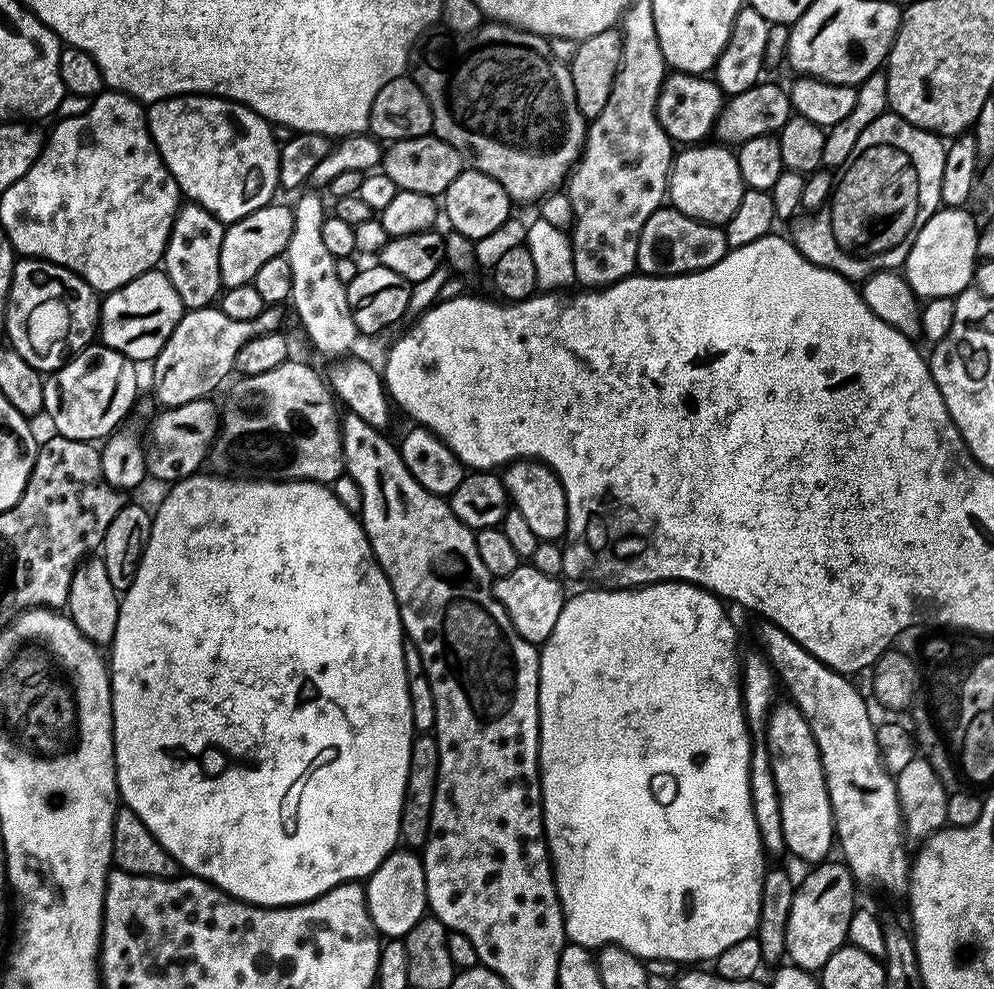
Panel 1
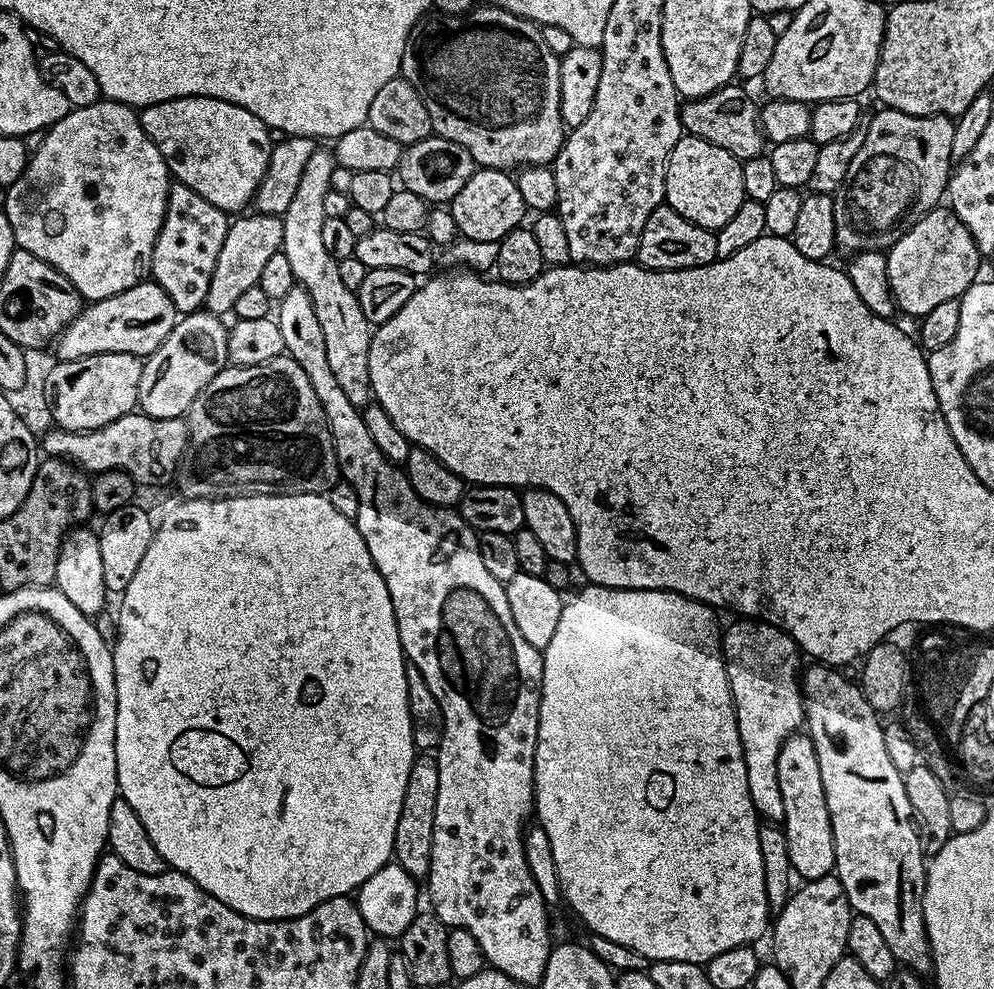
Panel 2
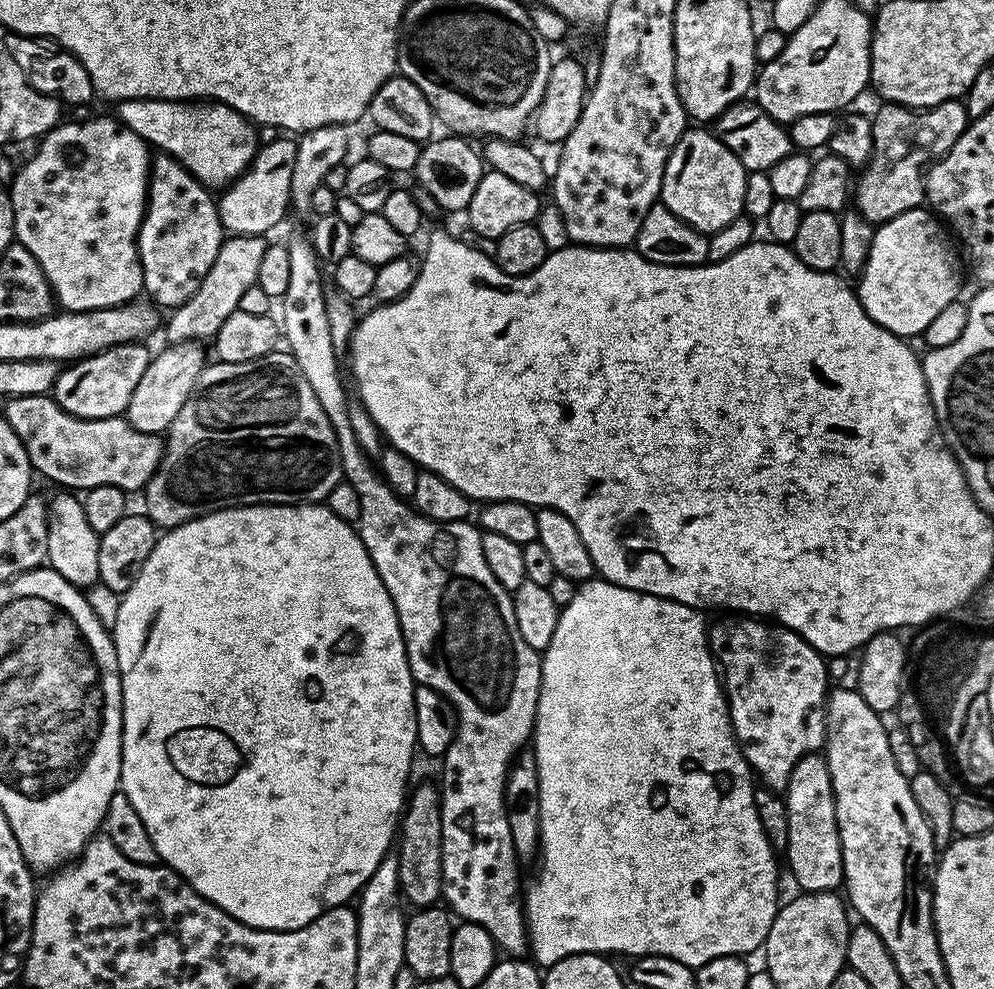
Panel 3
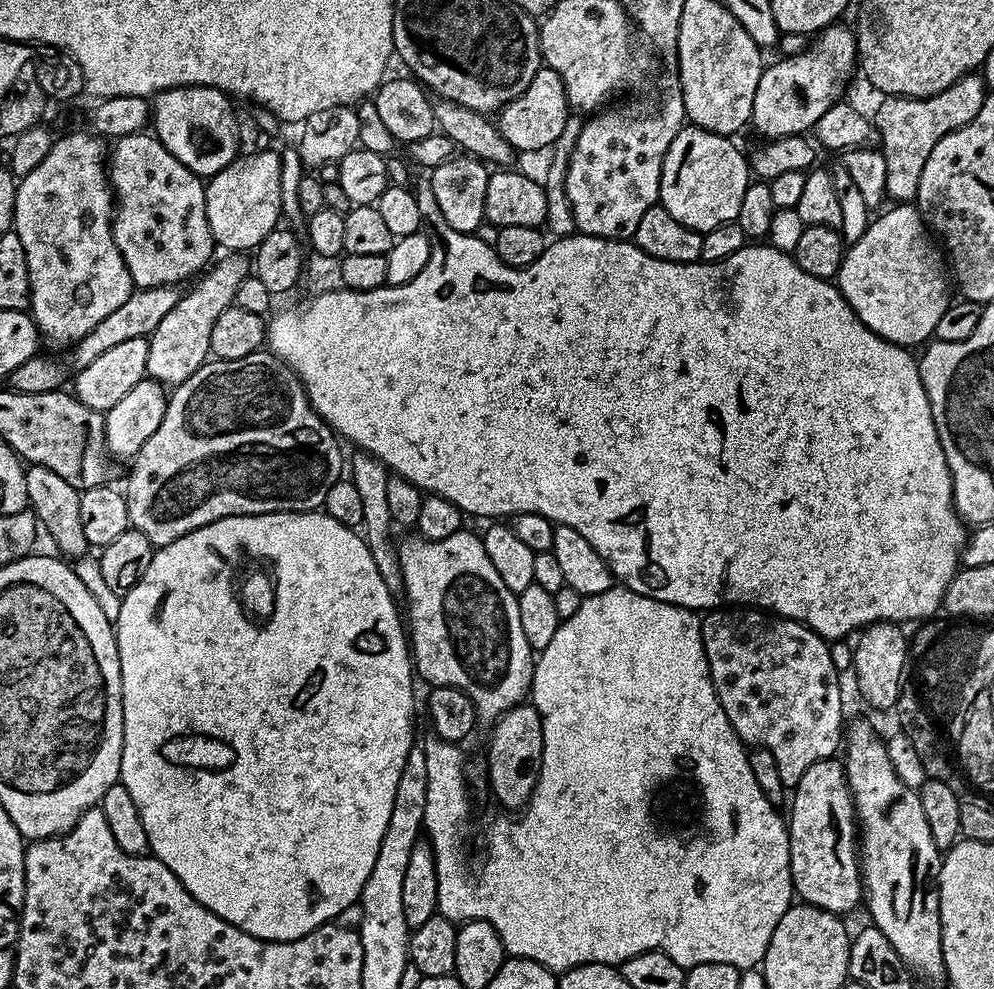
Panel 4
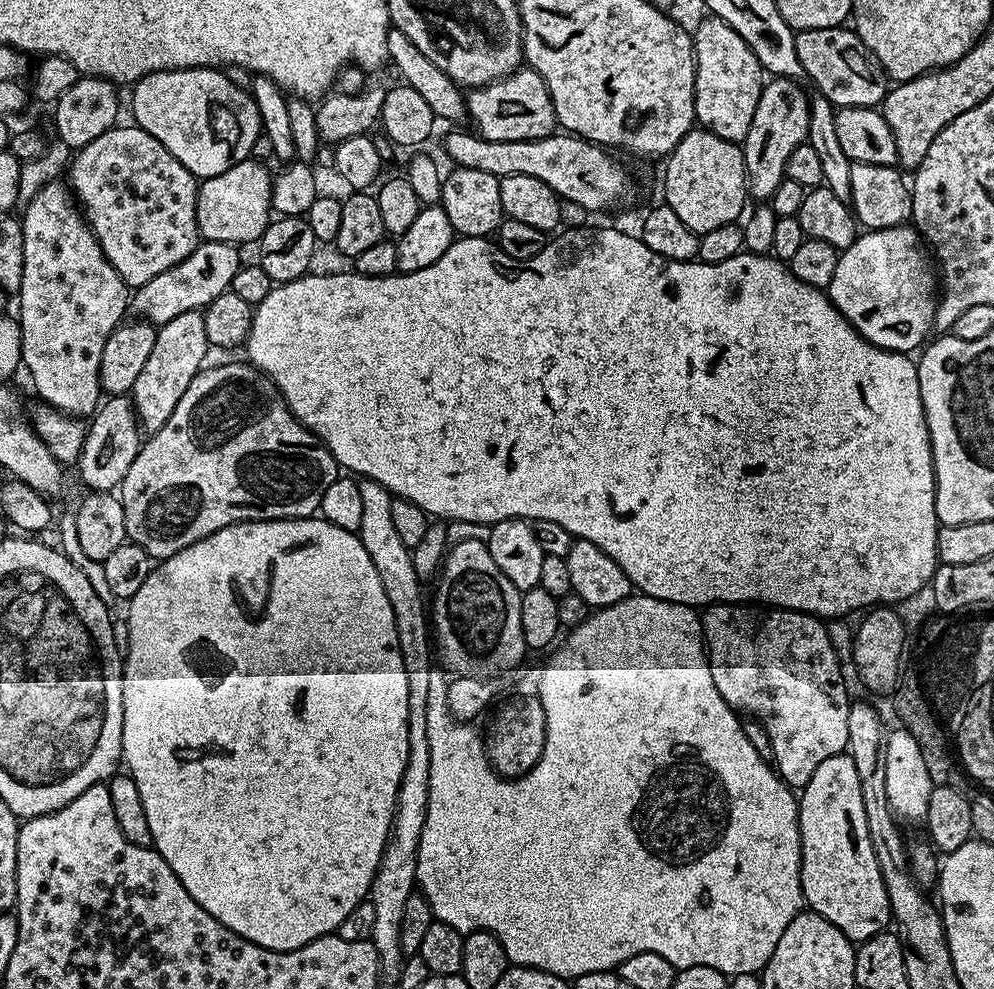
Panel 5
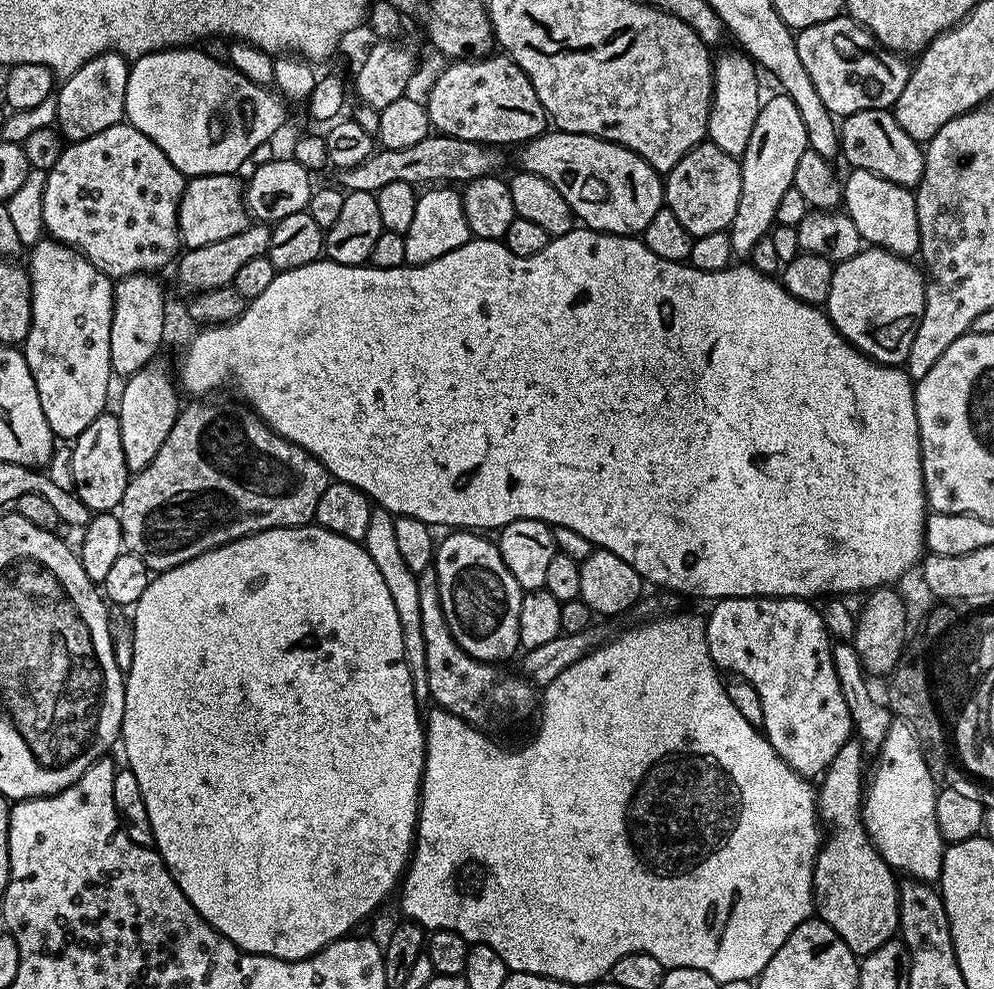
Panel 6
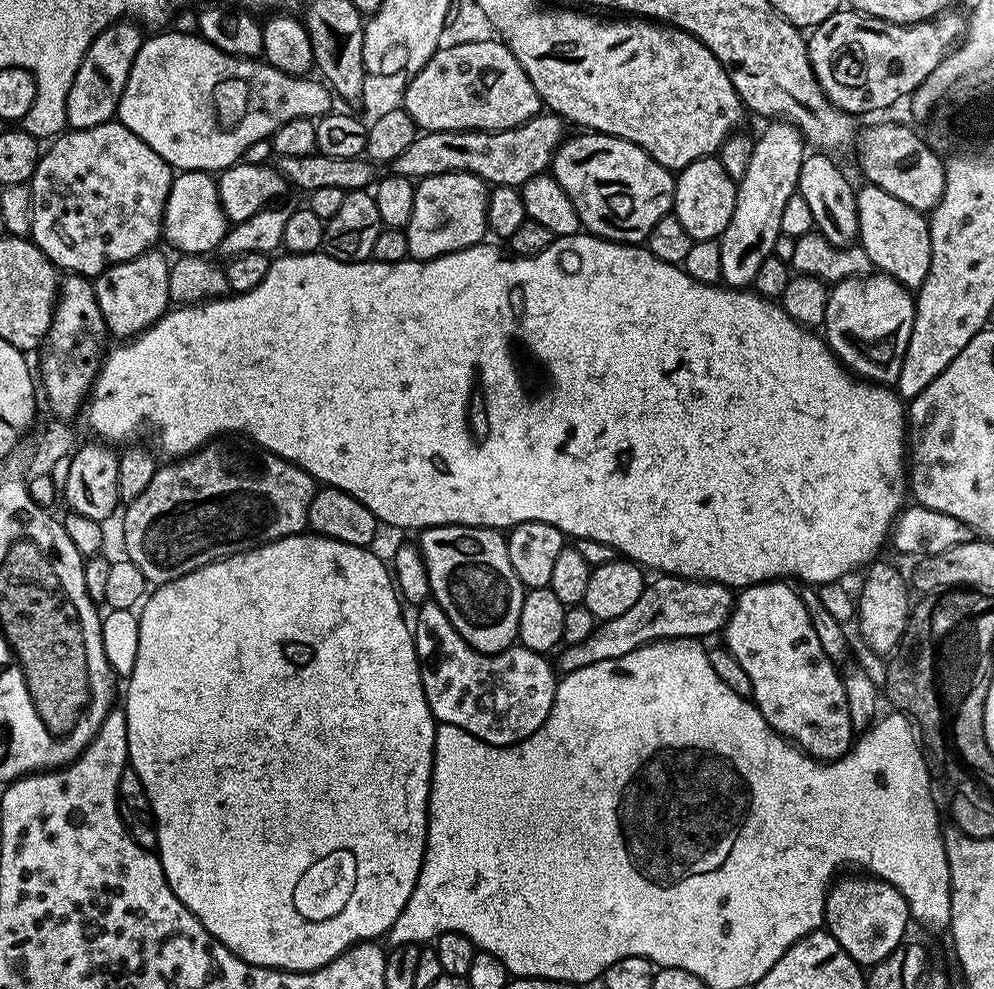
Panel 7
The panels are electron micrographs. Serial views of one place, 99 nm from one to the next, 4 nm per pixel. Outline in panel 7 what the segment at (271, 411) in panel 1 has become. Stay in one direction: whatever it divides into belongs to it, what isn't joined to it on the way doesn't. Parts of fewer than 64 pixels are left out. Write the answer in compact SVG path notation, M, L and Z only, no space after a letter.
M216 438L204 445L191 456L177 459L175 462L161 463L156 469L154 478L150 478L150 486L138 494L138 498L127 501L124 512L124 548L127 559L142 570L142 574L148 579L149 585L159 586L177 580L179 576L190 574L207 564L213 564L215 560L222 560L225 556L232 556L236 552L246 552L250 548L259 548L261 544L268 544L272 540L281 540L287 536L299 536L308 528L308 515L310 514L310 502L314 502L314 494L318 487L318 482L309 472L302 470L298 465L282 459L278 454L268 452L264 448L259 448L257 444L244 442L236 438Z

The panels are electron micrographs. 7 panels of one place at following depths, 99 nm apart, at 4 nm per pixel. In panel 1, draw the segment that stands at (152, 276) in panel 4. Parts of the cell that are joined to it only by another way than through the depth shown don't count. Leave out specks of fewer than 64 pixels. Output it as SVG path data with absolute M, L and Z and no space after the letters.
M191 202L181 203L168 245L164 251L162 270L170 278L185 309L206 308L217 303L222 291L218 258L222 250L225 225L210 210Z

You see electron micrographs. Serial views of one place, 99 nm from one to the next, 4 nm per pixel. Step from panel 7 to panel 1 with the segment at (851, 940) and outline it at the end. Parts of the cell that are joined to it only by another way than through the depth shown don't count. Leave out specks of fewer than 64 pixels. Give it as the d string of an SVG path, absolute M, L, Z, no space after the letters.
M777 703L769 712L766 747L780 796L785 849L789 853L792 851L798 859L805 860L808 866L827 861L828 851L831 848L833 851L834 848L832 803L826 786L820 751L814 742L814 734L795 704Z

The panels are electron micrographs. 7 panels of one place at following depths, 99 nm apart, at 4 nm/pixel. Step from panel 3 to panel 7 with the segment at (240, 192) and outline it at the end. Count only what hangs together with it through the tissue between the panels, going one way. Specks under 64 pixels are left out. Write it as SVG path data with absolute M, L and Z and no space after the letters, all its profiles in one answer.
M177 171L172 178L170 194L166 198L163 239L180 254L202 256L219 249L222 238L228 233L230 221L222 210L216 185L217 177L207 172Z

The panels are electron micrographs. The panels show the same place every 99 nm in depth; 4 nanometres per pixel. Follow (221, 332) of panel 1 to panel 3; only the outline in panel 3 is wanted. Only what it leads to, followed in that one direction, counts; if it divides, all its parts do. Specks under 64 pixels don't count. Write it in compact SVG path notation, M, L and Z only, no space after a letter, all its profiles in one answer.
M185 342L167 347L153 355L150 366L146 366L146 374L142 374L138 386L134 386L134 394L130 394L126 419L134 430L160 434L168 429L174 418L178 418L178 410L182 410L201 370L206 366L203 343Z

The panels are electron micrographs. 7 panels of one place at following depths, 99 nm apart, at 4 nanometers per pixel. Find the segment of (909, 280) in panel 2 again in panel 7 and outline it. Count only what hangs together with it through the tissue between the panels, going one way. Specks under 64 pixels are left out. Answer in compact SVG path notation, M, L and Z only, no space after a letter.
M855 276L831 285L822 335L836 359L849 372L873 384L892 386L900 376L915 317L913 293L903 288L893 276Z

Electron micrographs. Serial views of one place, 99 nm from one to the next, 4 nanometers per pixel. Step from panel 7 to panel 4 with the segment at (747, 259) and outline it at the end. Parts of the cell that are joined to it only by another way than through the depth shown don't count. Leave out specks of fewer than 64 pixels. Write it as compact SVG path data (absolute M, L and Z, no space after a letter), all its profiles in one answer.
M837 22L825 28L811 41L805 52L797 56L788 56L777 64L769 63L765 67L762 78L758 82L758 90L754 90L754 110L750 121L751 127L757 128L768 140L781 140L784 136L799 136L815 129L818 118L830 110L841 99L844 87L852 76L852 68L857 67L856 34L851 27L843 28L843 23Z

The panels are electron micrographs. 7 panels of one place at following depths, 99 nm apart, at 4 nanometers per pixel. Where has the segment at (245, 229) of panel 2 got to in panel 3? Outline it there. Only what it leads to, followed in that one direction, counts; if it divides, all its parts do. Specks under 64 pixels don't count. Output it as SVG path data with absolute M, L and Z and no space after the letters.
M229 235L218 250L218 258L214 258L214 266L210 266L210 274L202 278L202 286L182 306L171 309L168 320L168 336L172 344L185 342L204 342L215 337L216 332L230 318L230 314L238 311L238 302L243 292L256 284L258 269L262 263L262 254L266 254L269 241L264 236Z

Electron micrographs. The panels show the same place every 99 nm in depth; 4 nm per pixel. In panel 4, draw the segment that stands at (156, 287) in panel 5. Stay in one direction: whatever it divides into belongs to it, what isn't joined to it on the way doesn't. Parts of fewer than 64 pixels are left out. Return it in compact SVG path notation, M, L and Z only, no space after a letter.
M158 286L157 288L141 288L132 291L130 298L126 298L126 302L122 302L122 306L118 306L118 310L113 310L107 318L102 318L102 322L98 322L98 326L94 326L94 330L90 330L90 334L86 334L71 345L69 352L72 353L69 356L37 354L31 356L26 362L22 362L22 366L18 366L11 374L11 391L22 394L46 394L63 389L67 385L64 383L67 380L69 383L73 374L86 370L86 366L90 366L90 362L94 362L94 358L106 354L106 350L119 346L121 342L130 342L130 338L151 336L152 331L158 326L158 322L162 322L162 318L166 318L166 314L170 314L170 310L174 310L174 306L178 306L181 295L181 289L176 286Z

